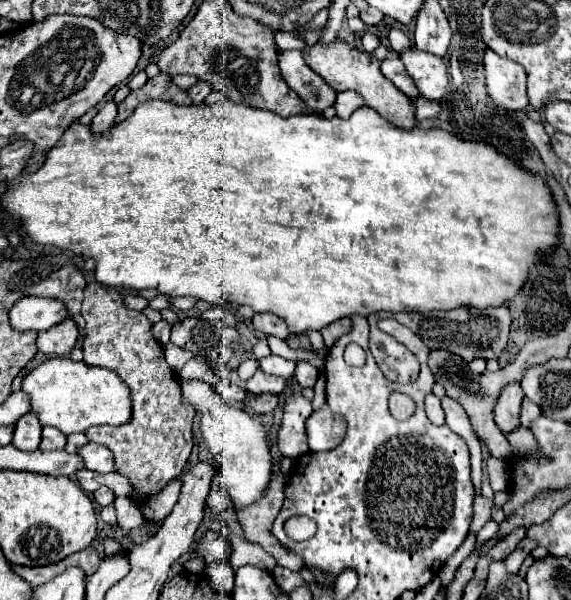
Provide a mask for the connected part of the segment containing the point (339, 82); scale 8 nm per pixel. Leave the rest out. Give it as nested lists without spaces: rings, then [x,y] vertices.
[[[335,41],[331,45],[321,45],[321,43],[315,43],[307,55],[305,55],[305,61],[307,65],[317,73],[321,75],[329,87],[333,87],[337,93],[339,91],[347,91],[347,89],[353,89],[357,91],[363,99],[365,99],[365,105],[375,109],[379,115],[383,115],[387,121],[391,121],[393,125],[401,127],[401,129],[413,129],[419,125],[417,117],[415,117],[415,101],[413,99],[407,99],[407,95],[403,91],[399,91],[397,87],[393,87],[393,83],[389,83],[389,79],[385,79],[381,75],[381,69],[379,69],[379,61],[375,57],[371,57],[369,53],[365,51],[357,51],[357,49],[351,49],[347,43],[341,43],[341,41]]]

